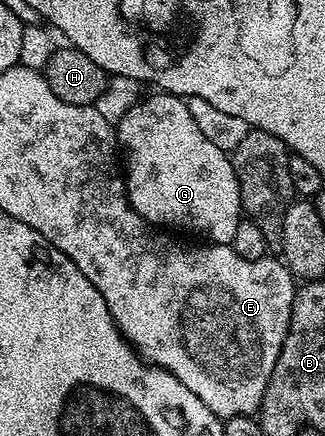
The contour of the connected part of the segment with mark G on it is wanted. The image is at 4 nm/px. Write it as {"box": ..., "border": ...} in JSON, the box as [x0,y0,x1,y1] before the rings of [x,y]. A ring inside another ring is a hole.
{"box":[115,91,242,245],"border":[[[163,91],[149,93],[152,93],[149,97],[148,94],[141,96],[115,126],[122,161],[126,166],[126,188],[132,209],[153,227],[163,227],[168,231],[185,229],[213,245],[231,245],[234,231],[238,231],[238,223],[242,219],[238,175],[232,166],[231,156],[214,147],[214,143],[202,135],[198,123],[194,123],[194,115],[190,115],[185,98]]]}

